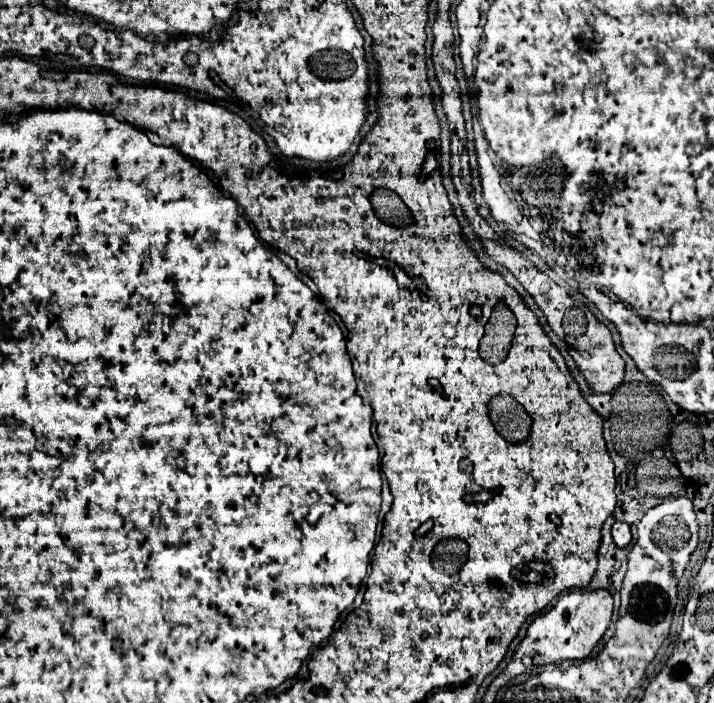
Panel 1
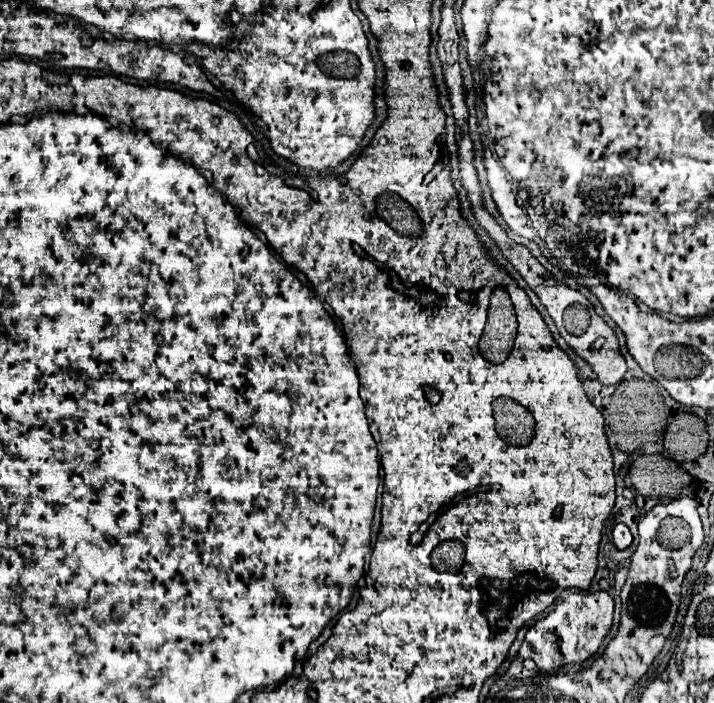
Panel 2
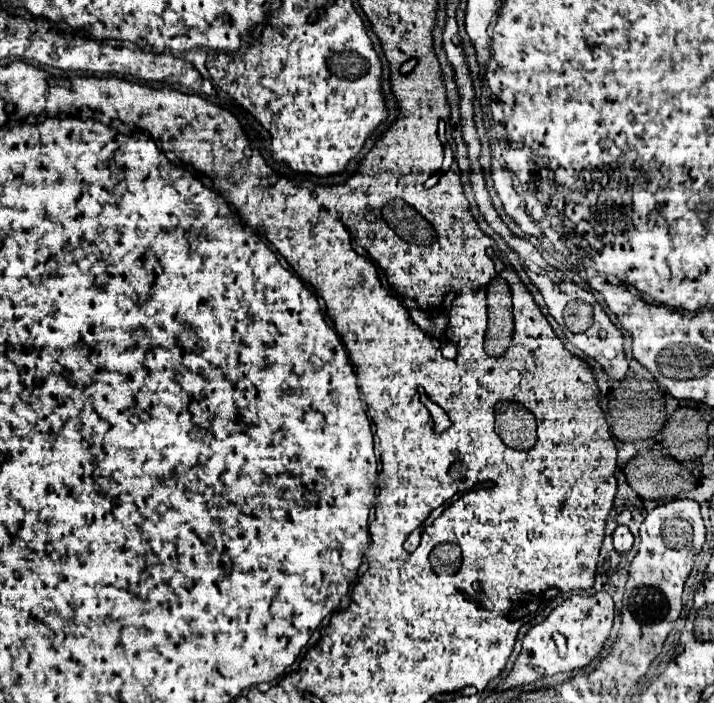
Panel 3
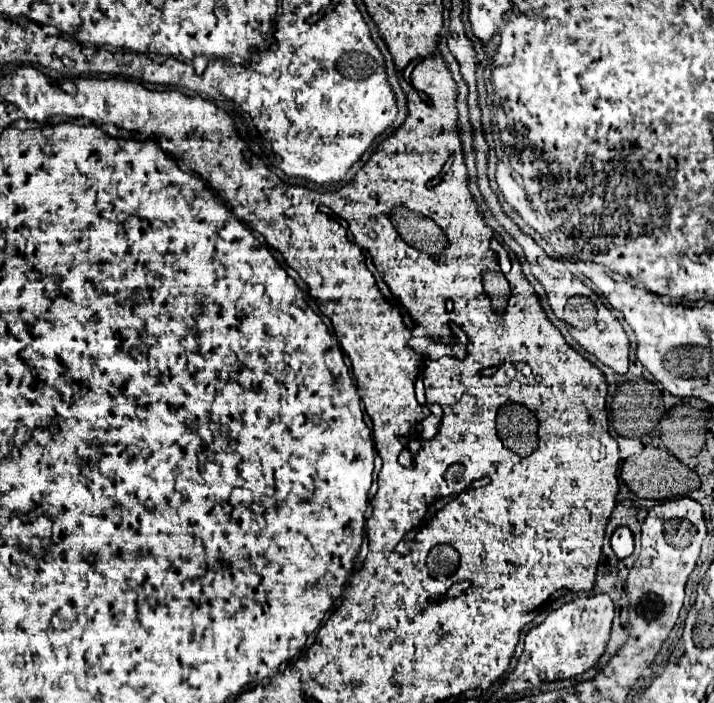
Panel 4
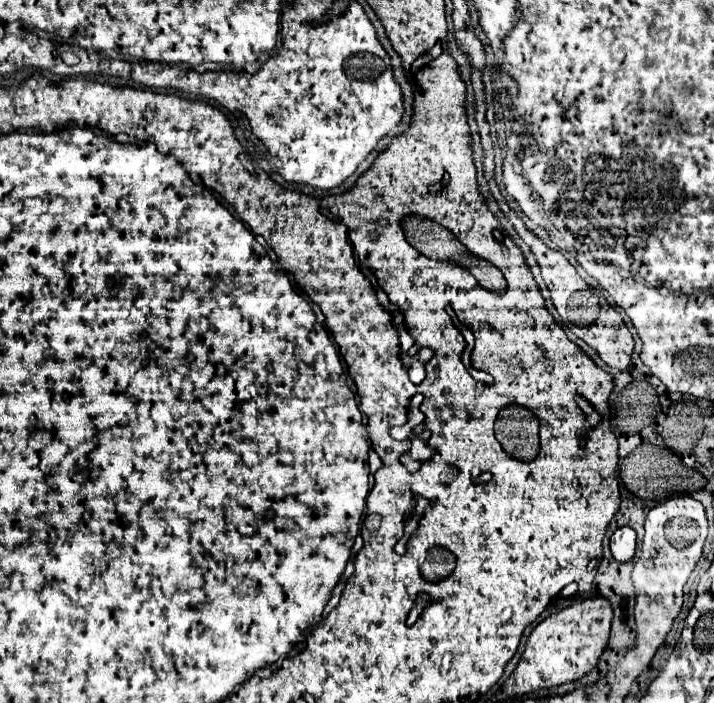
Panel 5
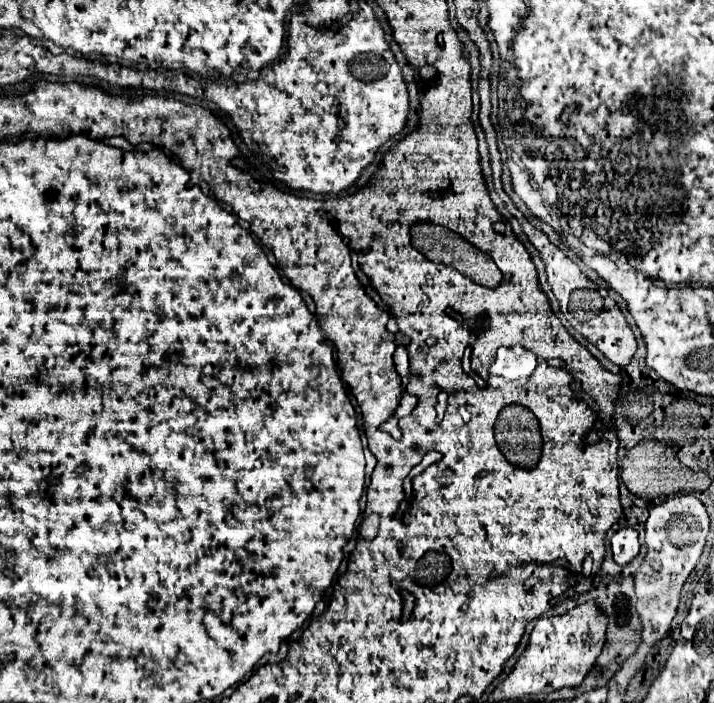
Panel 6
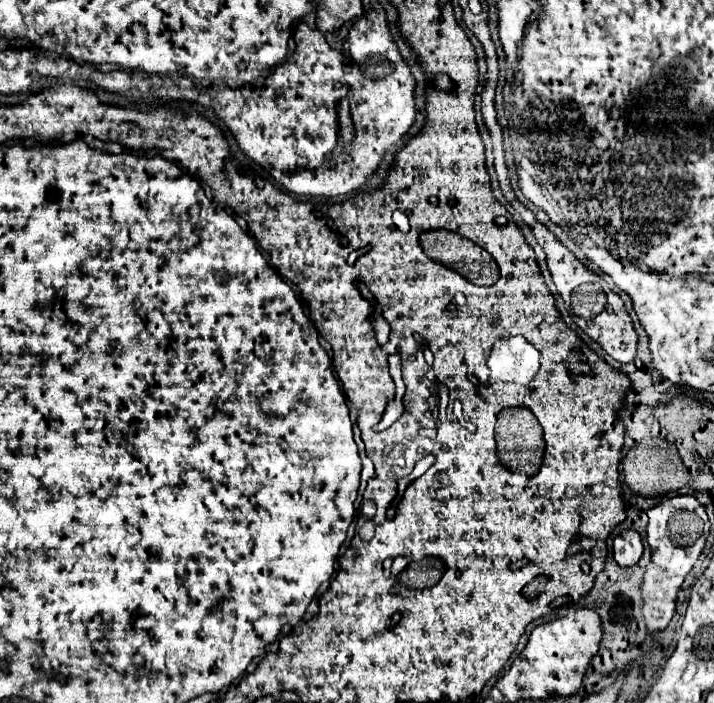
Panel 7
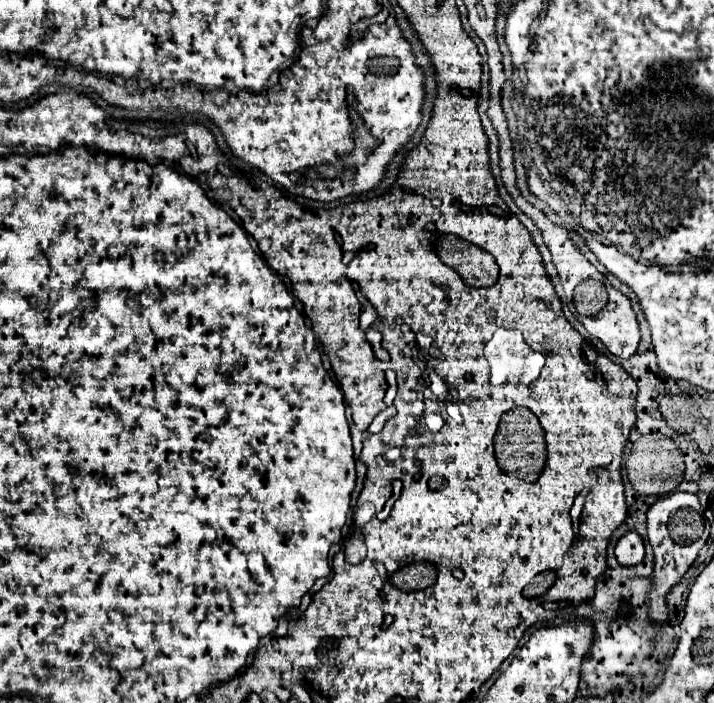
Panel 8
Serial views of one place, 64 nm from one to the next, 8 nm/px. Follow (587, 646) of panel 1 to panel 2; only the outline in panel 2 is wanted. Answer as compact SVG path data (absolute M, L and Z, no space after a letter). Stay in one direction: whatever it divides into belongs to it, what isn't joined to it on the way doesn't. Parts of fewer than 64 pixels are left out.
M604 590L594 594L568 594L550 614L532 624L518 650L518 656L510 664L504 678L526 680L534 678L536 674L560 668L564 664L582 664L600 648L604 636L612 626L612 612L614 600Z

